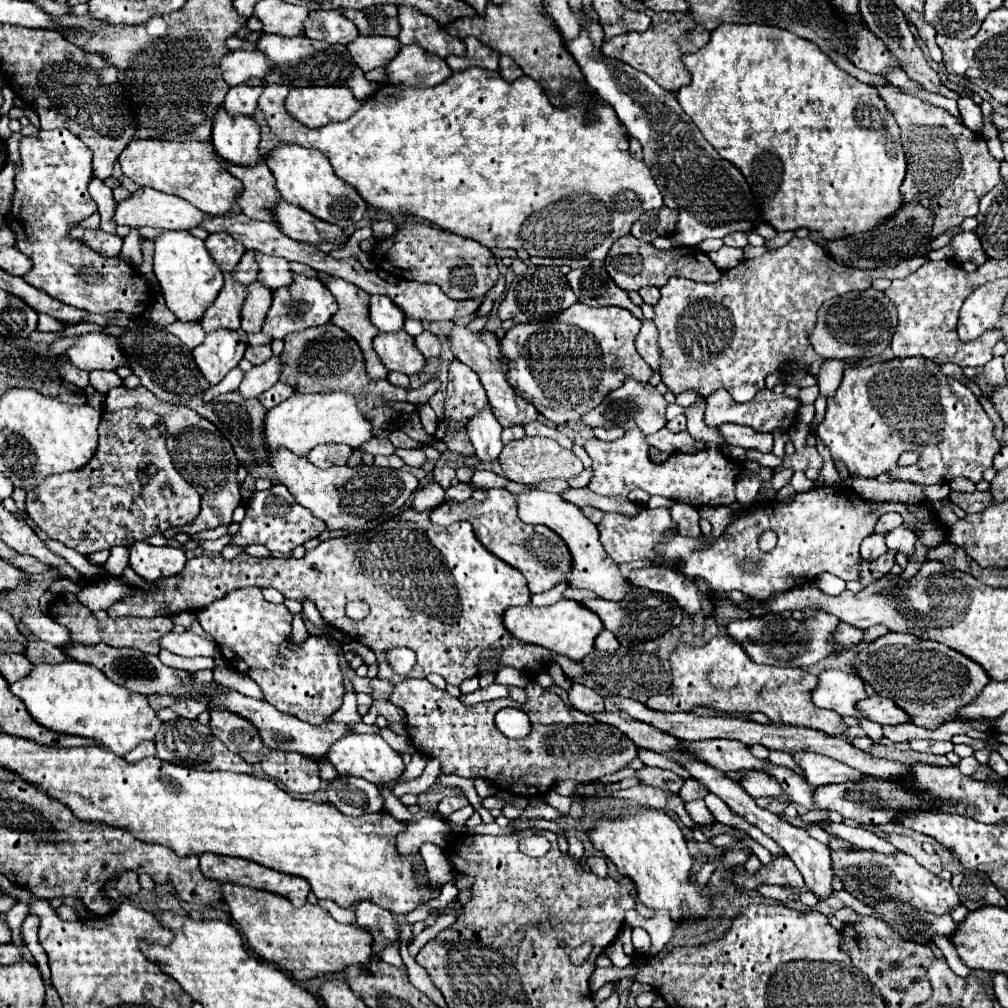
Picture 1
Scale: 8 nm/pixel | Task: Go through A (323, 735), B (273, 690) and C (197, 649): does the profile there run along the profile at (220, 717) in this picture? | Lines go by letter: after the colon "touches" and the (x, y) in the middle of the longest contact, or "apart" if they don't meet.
A: touches (244, 718)
B: apart
C: apart

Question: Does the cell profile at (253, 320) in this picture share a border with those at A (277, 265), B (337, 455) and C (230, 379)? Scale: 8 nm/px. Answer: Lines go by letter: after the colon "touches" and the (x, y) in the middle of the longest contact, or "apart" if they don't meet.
A: touches (265, 285)
B: apart
C: apart

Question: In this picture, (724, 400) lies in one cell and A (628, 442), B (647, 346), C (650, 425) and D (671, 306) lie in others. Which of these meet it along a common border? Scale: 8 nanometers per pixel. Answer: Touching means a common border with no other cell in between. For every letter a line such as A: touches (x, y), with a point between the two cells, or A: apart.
A: touches (703, 416)
B: apart
C: apart
D: touches (733, 397)

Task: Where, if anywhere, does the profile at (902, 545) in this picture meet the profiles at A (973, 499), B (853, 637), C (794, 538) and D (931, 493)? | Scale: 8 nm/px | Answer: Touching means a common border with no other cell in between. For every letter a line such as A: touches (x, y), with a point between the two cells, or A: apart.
A: apart
B: apart
C: touches (908, 528)
D: apart

